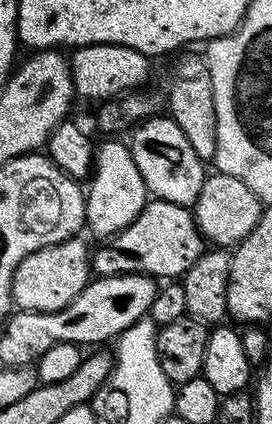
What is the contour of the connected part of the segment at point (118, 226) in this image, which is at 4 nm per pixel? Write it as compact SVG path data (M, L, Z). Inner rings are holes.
M121 138L102 140L105 141L98 143L93 153L93 170L85 192L85 228L93 231L98 241L104 242L139 218L147 202L147 191L128 143Z

